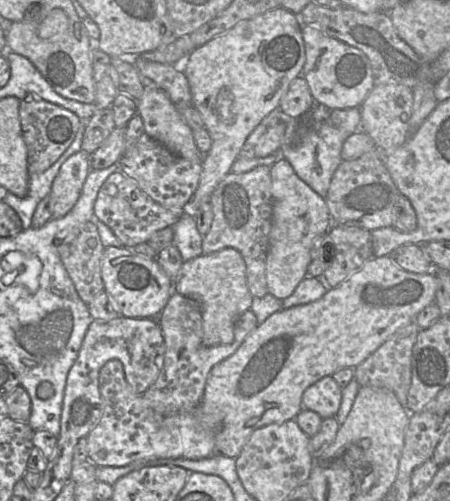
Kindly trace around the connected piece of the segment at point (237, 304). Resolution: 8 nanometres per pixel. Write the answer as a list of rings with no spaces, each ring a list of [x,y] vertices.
[[[224,248],[185,261],[174,283],[174,292],[195,299],[202,309],[203,343],[207,347],[228,345],[234,340],[236,320],[251,308],[251,295],[246,278],[246,263],[235,248]]]

